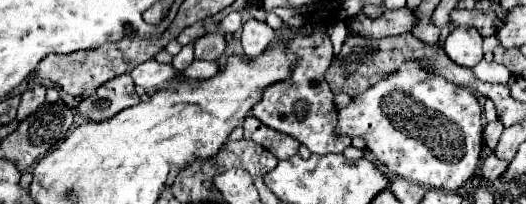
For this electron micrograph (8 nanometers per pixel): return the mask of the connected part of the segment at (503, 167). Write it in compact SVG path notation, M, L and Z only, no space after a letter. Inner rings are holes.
M491 153L491 155L485 159L485 163L483 163L483 177L489 179L489 181L493 181L493 179L501 177L501 175L507 171L507 167L509 167L509 161L499 159L495 153Z

